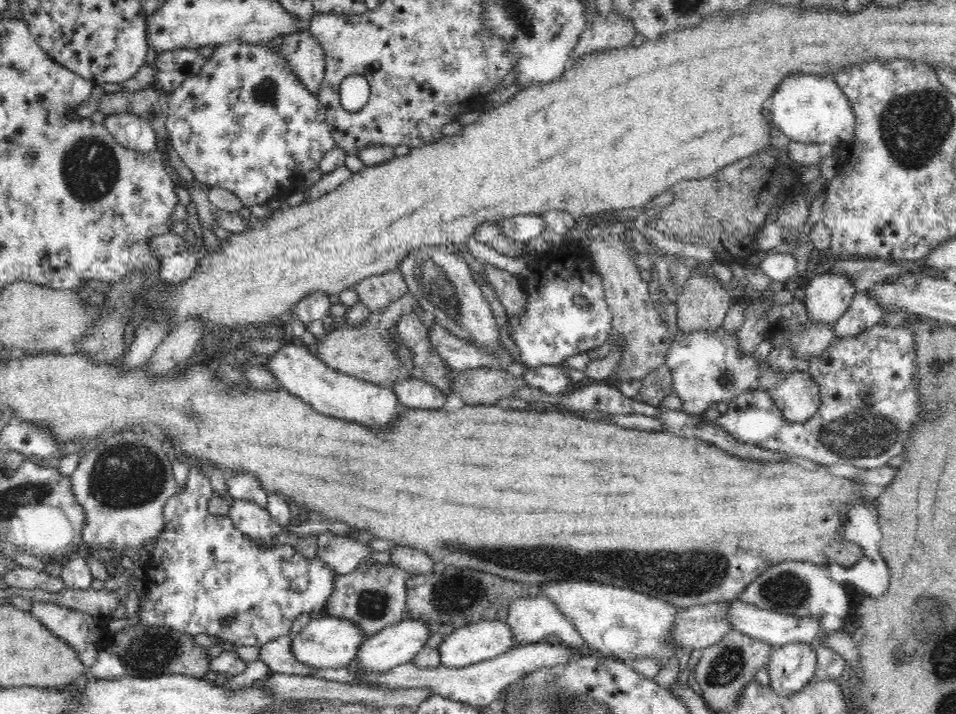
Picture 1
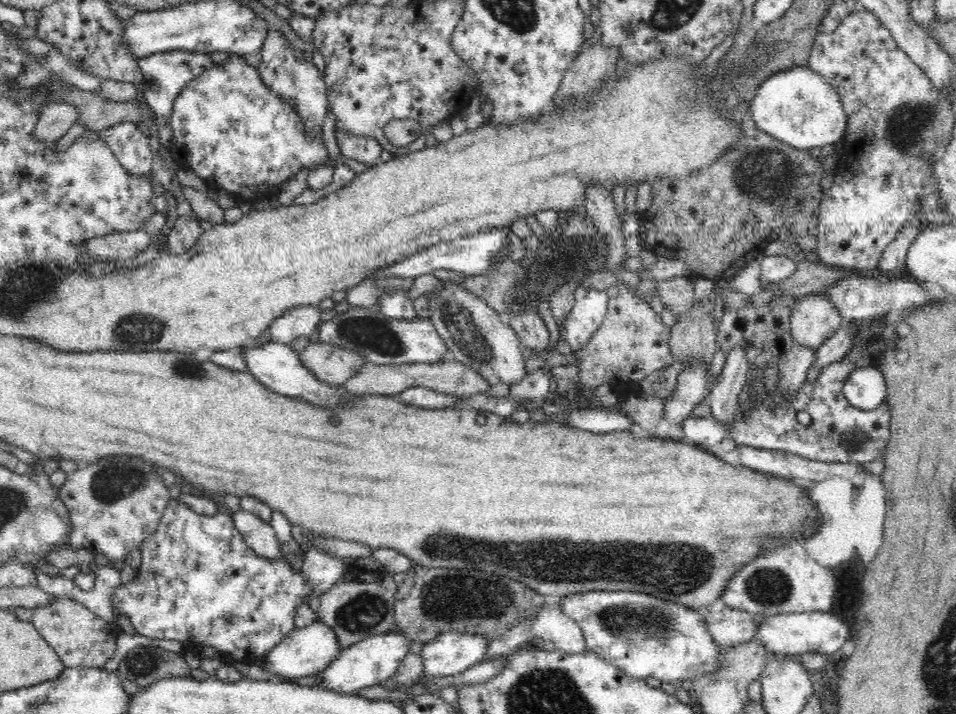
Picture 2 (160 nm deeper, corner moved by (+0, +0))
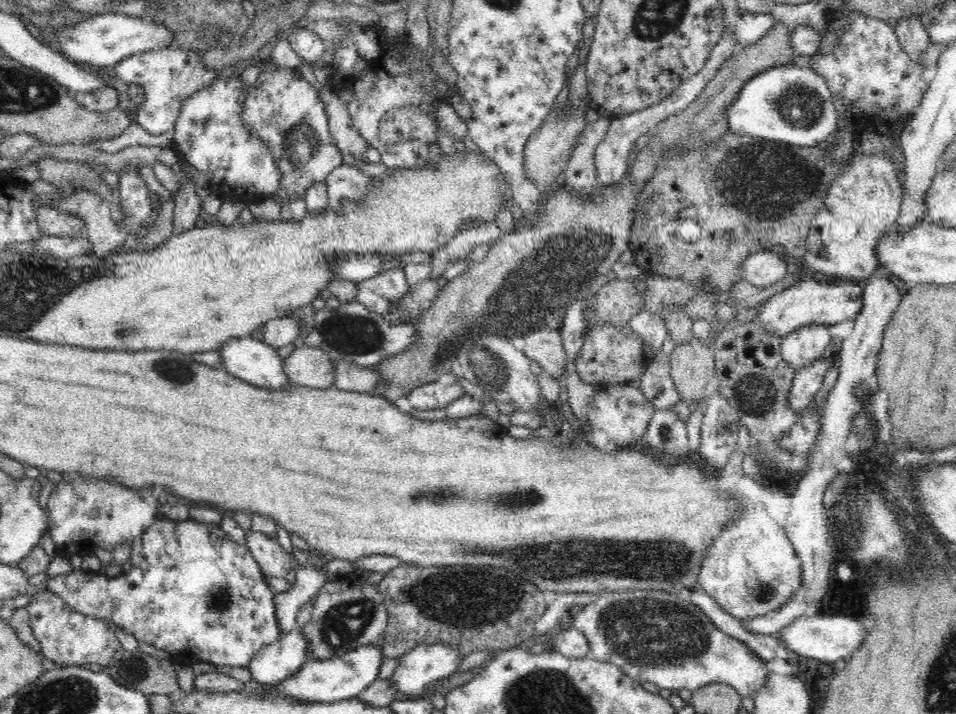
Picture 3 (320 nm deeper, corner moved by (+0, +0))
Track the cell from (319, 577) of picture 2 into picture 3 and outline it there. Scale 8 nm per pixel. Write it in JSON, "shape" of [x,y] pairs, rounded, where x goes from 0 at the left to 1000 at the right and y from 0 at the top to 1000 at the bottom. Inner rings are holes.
{"shape":[[[328,791],[314,793],[309,804],[309,815],[299,829],[288,829],[286,842],[288,846],[289,866],[295,884],[295,889],[301,889],[311,882],[311,856],[326,843],[333,828],[343,815],[349,811],[345,804]]]}

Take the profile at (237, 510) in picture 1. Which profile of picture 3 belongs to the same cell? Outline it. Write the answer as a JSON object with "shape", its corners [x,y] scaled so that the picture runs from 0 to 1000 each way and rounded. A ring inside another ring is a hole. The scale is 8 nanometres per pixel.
{"shape":[[[257,745],[257,763],[268,783],[276,805],[298,810],[303,797],[304,775],[299,773],[294,762],[275,745]]]}

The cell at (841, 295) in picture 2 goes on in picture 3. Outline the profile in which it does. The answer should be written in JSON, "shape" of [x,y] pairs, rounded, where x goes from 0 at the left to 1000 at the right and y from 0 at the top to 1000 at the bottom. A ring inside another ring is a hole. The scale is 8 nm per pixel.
{"shape":[[[845,388],[835,394],[831,401],[810,412],[793,433],[790,450],[795,450],[804,471],[820,473],[845,454],[874,454],[881,448],[893,444],[902,434],[904,423],[904,403],[895,394],[876,392],[873,396],[856,394]]]}

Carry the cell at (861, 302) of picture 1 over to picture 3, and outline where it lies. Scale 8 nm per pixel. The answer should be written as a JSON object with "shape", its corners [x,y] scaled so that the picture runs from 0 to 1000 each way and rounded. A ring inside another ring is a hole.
{"shape":[[[865,493],[847,513],[833,521],[823,555],[823,567],[831,577],[837,578],[837,574],[846,570],[851,553],[859,545],[865,518],[872,510],[867,497],[872,499],[872,493]]]}

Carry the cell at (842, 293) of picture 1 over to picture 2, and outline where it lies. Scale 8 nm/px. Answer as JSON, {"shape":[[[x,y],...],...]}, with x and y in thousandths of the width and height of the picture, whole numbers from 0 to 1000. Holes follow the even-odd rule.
{"shape":[[[860,409],[834,420],[827,440],[826,468],[835,485],[858,487],[883,451],[878,434]]]}

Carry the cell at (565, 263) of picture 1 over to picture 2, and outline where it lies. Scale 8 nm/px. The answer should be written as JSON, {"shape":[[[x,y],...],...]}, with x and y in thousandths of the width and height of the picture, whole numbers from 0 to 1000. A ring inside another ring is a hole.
{"shape":[[[605,402],[601,426],[586,457],[586,468],[599,493],[607,490],[634,445],[637,412],[635,408]]]}

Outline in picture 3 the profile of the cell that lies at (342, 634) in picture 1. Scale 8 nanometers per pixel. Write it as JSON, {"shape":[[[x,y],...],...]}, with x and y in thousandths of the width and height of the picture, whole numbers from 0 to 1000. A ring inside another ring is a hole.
{"shape":[[[313,881],[295,889],[286,902],[276,905],[262,924],[258,936],[267,954],[286,958],[303,950],[315,938],[322,923],[322,898]]]}

